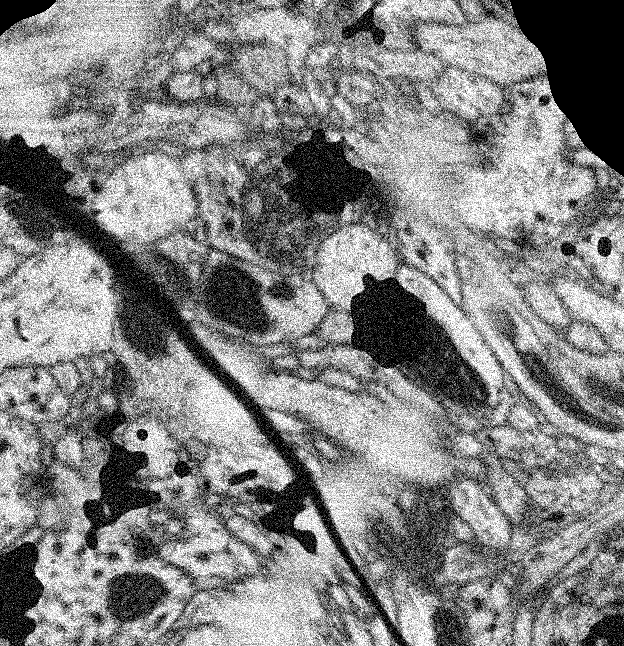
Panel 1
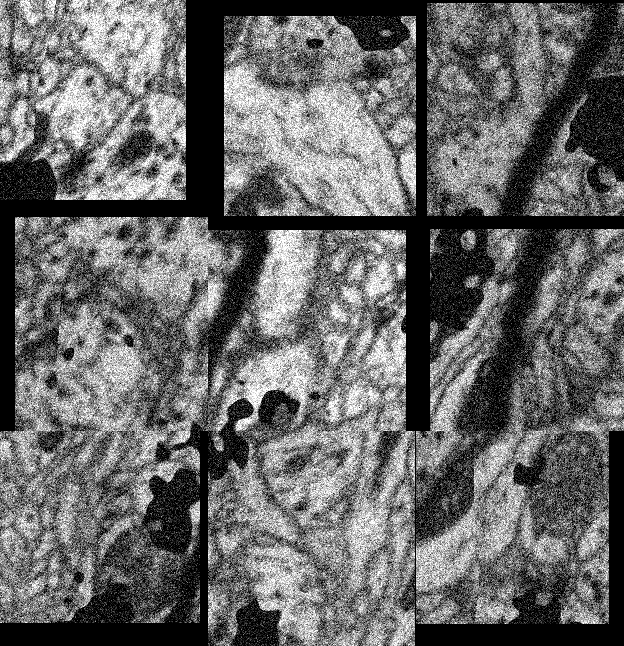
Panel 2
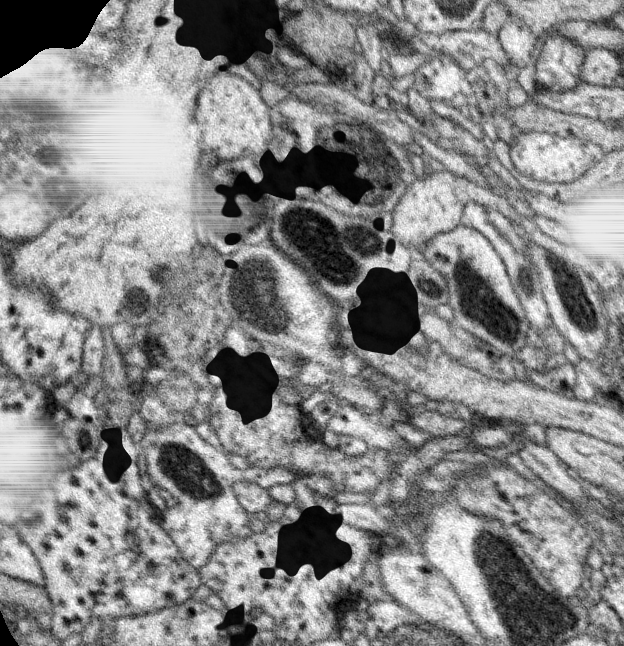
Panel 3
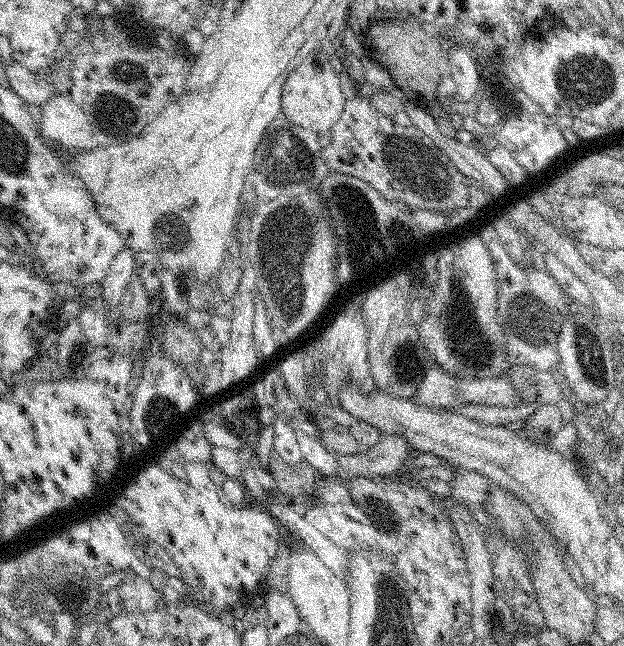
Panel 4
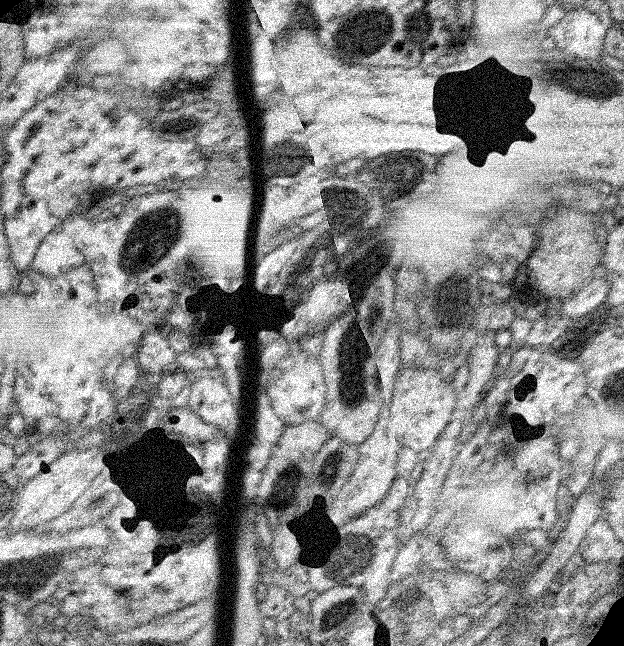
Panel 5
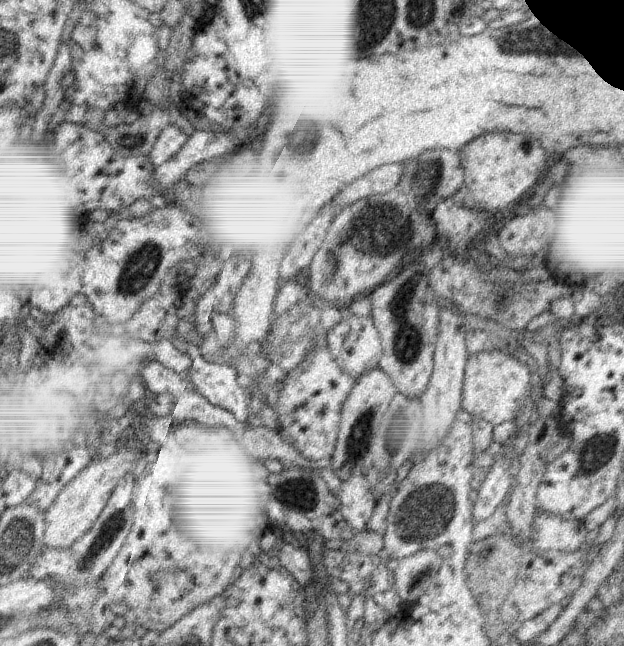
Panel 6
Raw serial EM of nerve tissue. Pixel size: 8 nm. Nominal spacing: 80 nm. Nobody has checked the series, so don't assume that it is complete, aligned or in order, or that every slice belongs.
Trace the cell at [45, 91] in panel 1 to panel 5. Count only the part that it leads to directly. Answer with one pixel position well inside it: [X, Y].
[581, 34]

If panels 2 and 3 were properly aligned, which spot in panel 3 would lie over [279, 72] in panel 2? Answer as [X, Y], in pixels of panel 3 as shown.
[166, 251]

